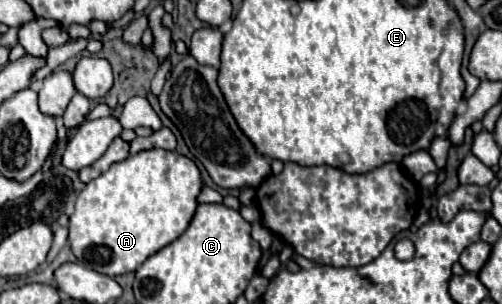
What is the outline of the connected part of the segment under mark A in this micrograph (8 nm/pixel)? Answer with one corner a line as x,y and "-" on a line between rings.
149,149
113,163
103,175
89,181
77,195
75,211
69,217
69,243
77,261
97,273
117,277
135,271
147,257
175,241
189,225
195,209
197,195
201,191
201,175
197,165
179,155
177,151

